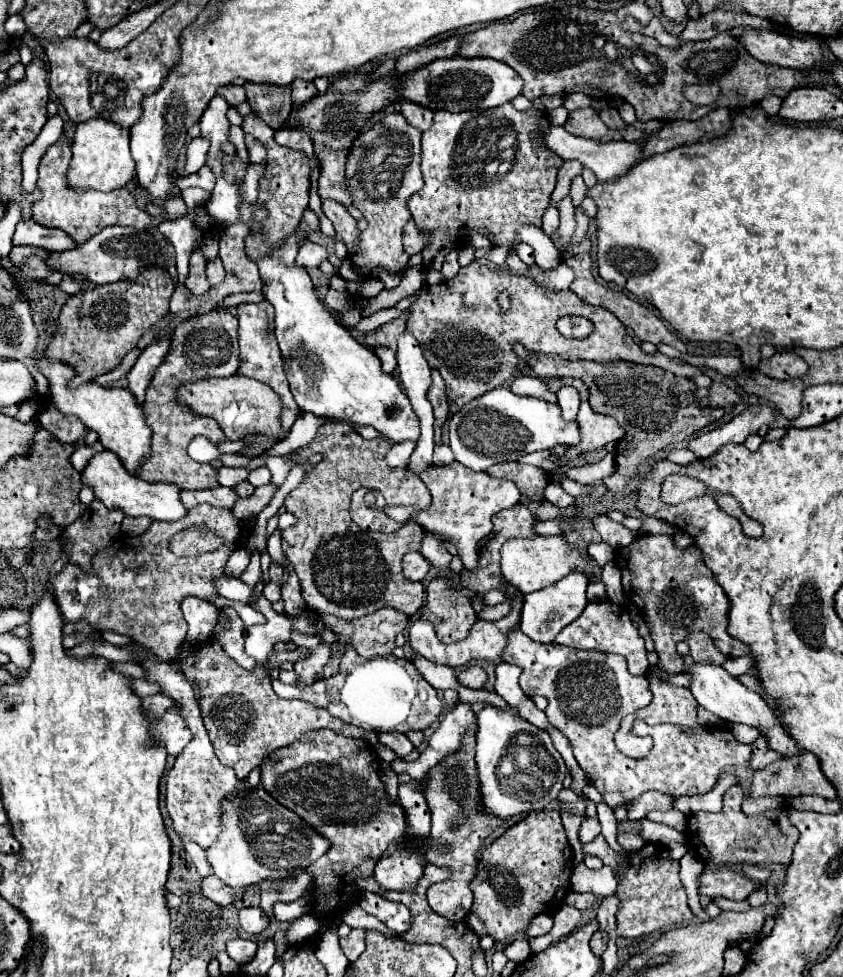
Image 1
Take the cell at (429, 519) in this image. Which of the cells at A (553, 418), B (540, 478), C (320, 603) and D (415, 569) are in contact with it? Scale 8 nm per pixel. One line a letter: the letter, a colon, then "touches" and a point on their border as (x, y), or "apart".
A: touches (468, 467)
B: touches (505, 479)
C: touches (413, 505)
D: apart

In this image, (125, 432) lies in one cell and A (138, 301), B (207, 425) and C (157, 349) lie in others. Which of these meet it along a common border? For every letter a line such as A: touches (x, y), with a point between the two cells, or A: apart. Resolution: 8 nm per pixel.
A: touches (71, 370)
B: touches (151, 437)
C: touches (133, 396)

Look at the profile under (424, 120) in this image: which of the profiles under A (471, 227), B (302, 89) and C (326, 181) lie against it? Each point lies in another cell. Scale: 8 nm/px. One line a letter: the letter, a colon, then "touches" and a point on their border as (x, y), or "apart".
A: touches (431, 124)
B: apart
C: touches (419, 105)

